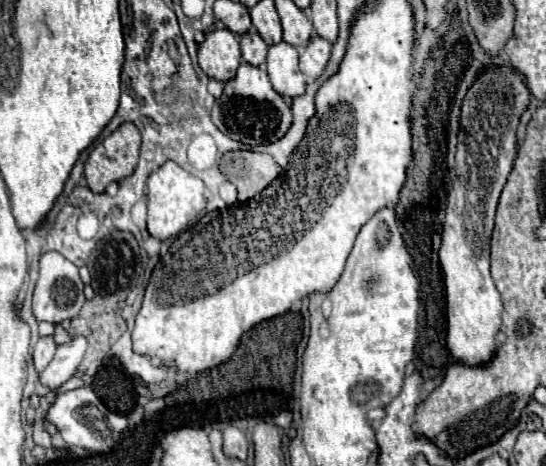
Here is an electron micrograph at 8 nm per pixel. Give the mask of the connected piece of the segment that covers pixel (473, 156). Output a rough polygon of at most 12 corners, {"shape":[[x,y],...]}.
{"shape":[[510,66],[468,90],[440,264],[448,352],[484,366],[502,300],[490,234],[530,92]]}

